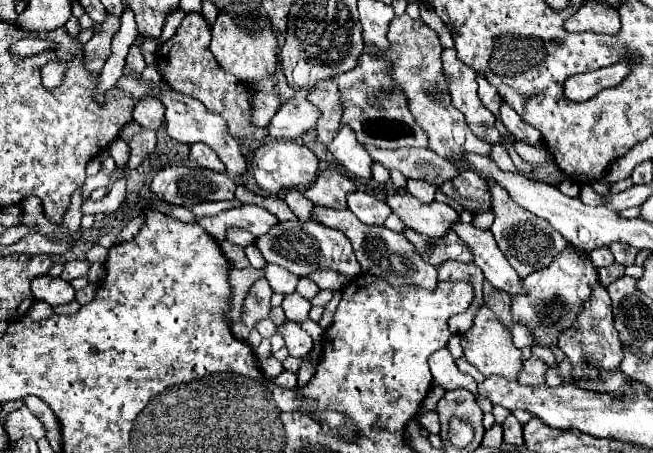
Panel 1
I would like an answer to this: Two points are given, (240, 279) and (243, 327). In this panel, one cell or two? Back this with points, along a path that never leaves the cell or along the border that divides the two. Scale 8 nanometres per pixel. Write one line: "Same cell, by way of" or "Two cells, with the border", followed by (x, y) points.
Two cells, with the border (231, 325), (236, 324), (241, 319), (243, 315), (243, 302), (251, 286), (257, 280), (264, 277)

